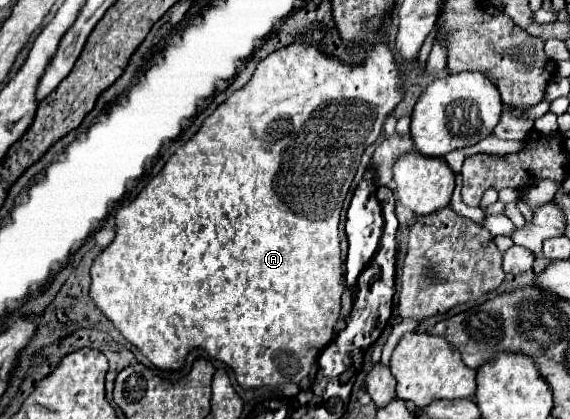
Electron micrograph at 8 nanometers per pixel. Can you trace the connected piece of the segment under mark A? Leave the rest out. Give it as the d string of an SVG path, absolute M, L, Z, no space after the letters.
M294 43L270 53L258 63L252 79L204 119L198 133L168 159L164 169L140 191L140 195L116 211L116 237L96 257L90 269L90 297L94 299L96 307L112 321L112 325L128 343L136 345L156 367L164 371L180 369L186 353L192 347L204 347L212 357L230 365L238 383L246 389L260 385L300 383L314 369L322 349L334 339L334 327L340 317L340 297L344 293L344 285L340 281L342 267L338 237L342 203L352 185L364 149L378 139L384 119L402 99L400 85L402 81L394 63L394 55L386 43L378 43L360 67L350 67L340 59L328 59L318 51L318 47L306 43Z

